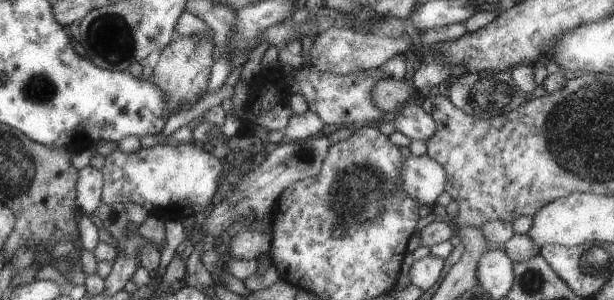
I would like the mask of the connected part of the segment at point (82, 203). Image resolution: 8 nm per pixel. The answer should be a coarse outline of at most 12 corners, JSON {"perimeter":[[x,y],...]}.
{"perimeter":[[80,168],[76,206],[87,216],[101,203],[102,172]]}

